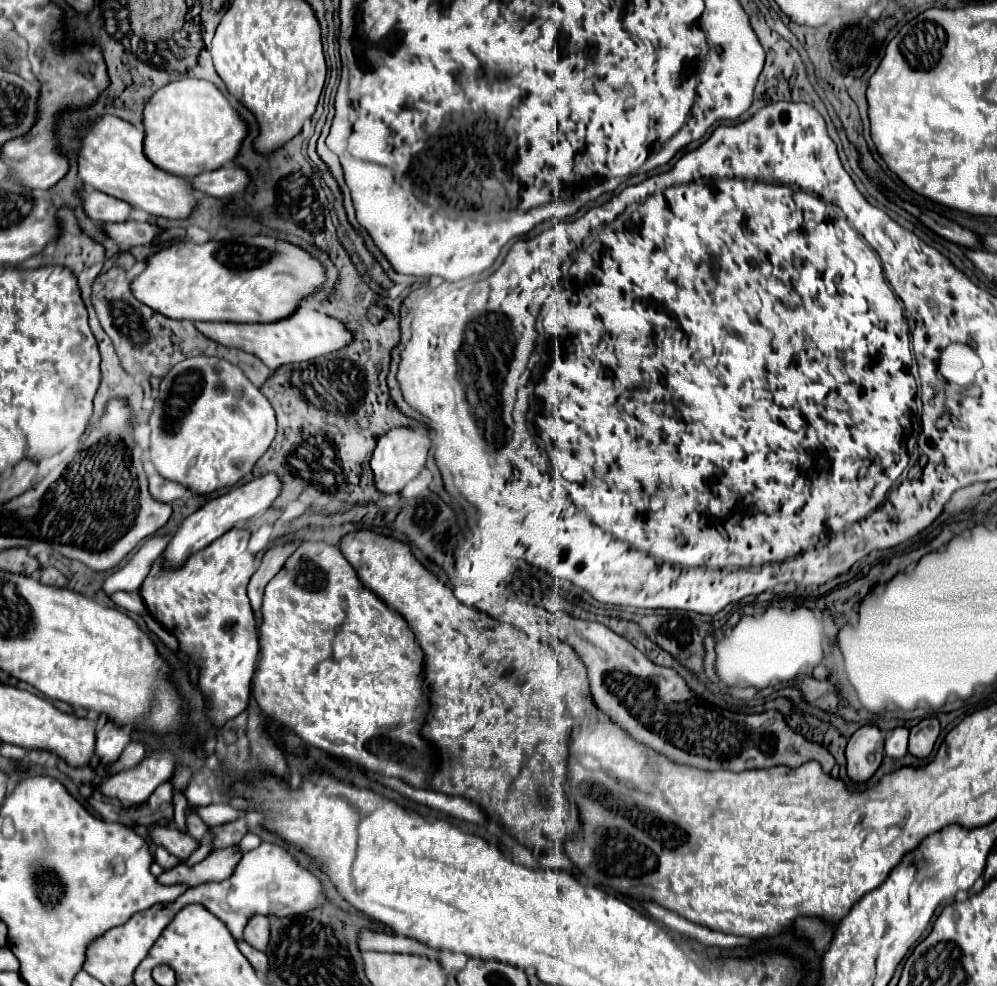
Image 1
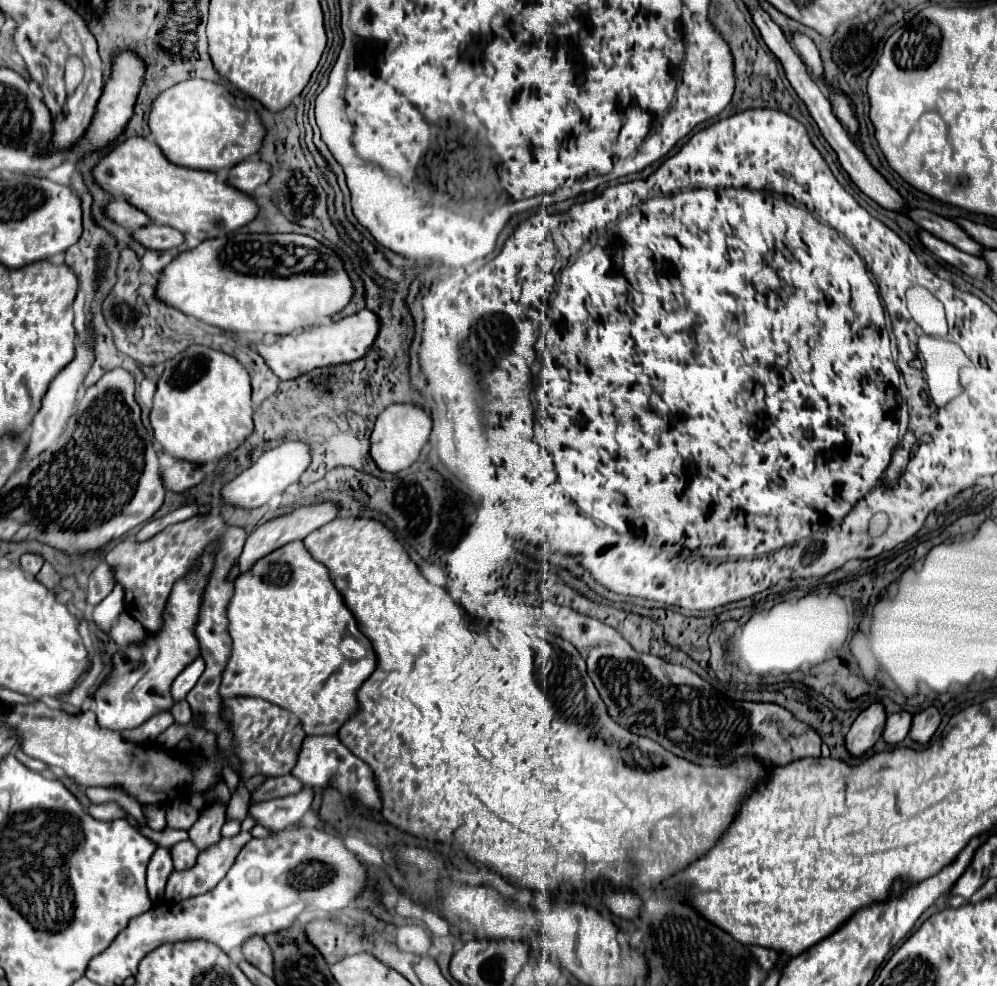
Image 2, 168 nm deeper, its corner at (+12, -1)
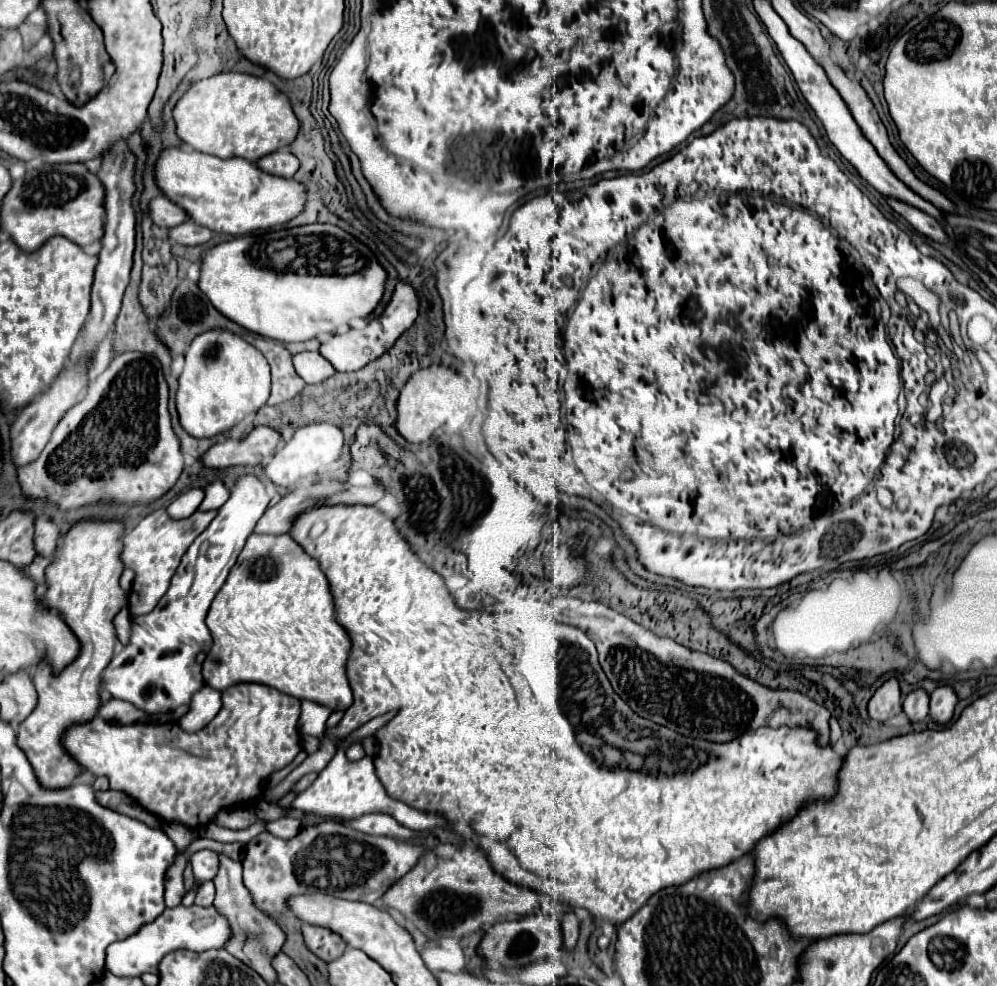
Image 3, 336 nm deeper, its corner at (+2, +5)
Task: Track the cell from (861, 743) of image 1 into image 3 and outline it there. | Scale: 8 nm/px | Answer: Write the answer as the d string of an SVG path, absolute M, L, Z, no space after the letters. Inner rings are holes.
M888 680L884 682L872 700L868 702L868 716L870 720L876 722L886 722L888 718L896 716L902 712L902 700L900 700L900 686L898 680Z

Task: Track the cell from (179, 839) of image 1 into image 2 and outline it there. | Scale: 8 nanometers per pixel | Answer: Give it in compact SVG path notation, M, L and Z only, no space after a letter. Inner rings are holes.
M184 840L172 846L172 860L176 870L192 868L192 864L196 864L196 856L198 856L198 848L190 840Z

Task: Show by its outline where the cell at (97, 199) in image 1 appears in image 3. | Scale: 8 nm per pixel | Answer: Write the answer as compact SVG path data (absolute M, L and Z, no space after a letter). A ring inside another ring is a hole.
M158 196L154 200L150 200L148 204L148 212L150 212L150 218L156 226L160 228L172 228L172 226L178 226L182 220L186 220L186 214L182 208L174 206L168 198L164 196Z

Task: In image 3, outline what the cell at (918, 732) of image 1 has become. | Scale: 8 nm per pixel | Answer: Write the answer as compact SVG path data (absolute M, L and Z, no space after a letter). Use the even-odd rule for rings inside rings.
M950 686L936 688L930 694L930 716L932 716L932 720L936 724L946 724L954 714L956 702L958 702L958 698Z

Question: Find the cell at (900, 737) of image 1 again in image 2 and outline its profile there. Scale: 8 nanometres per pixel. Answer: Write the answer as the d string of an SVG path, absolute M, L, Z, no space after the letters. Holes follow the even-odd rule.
M900 710L900 712L892 714L892 716L888 716L882 738L888 744L898 744L898 742L902 742L908 736L910 724L912 724L912 714L906 712L906 710Z

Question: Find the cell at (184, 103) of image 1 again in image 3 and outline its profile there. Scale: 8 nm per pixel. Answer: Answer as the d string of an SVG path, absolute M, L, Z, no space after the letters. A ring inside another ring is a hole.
M220 72L210 78L194 82L184 96L176 102L172 110L174 122L176 122L176 136L192 146L198 152L220 156L220 158L244 158L248 162L256 162L258 158L288 146L298 132L298 120L290 108L290 102L284 94L276 90L276 86L268 80L254 78L248 74L238 74L238 72Z

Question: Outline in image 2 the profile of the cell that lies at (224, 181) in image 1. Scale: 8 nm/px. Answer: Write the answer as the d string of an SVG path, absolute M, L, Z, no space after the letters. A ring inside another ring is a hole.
M258 156L236 164L228 174L228 182L246 194L252 194L258 186L266 184L268 178L270 178L270 164L260 160Z

